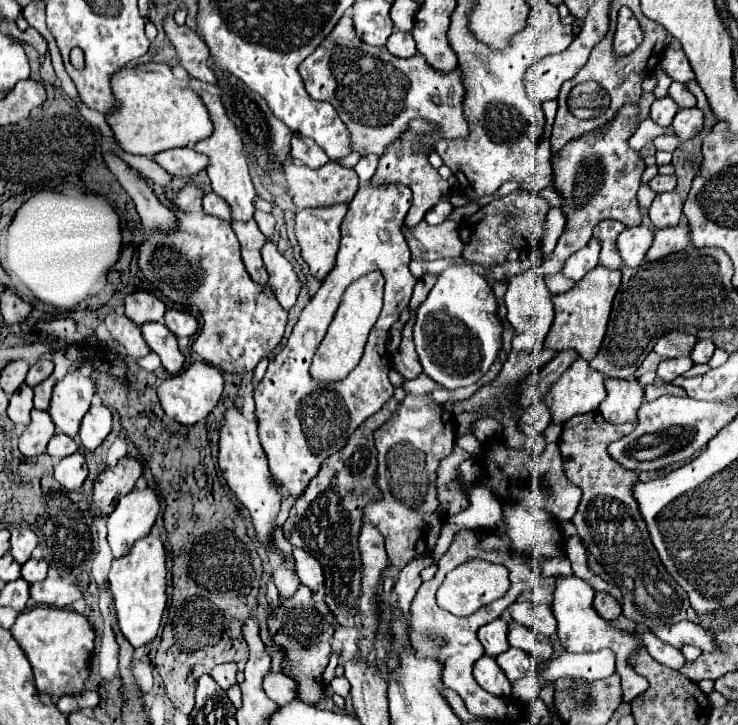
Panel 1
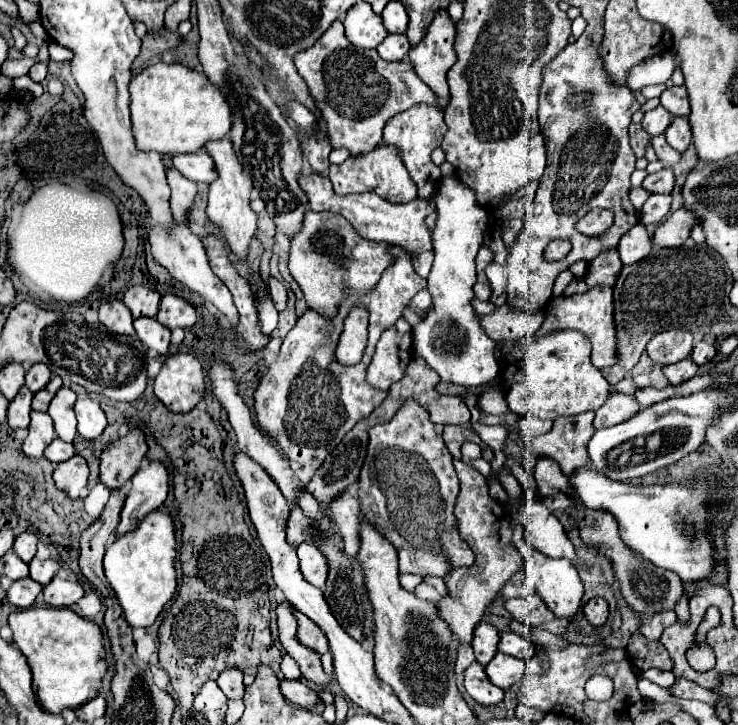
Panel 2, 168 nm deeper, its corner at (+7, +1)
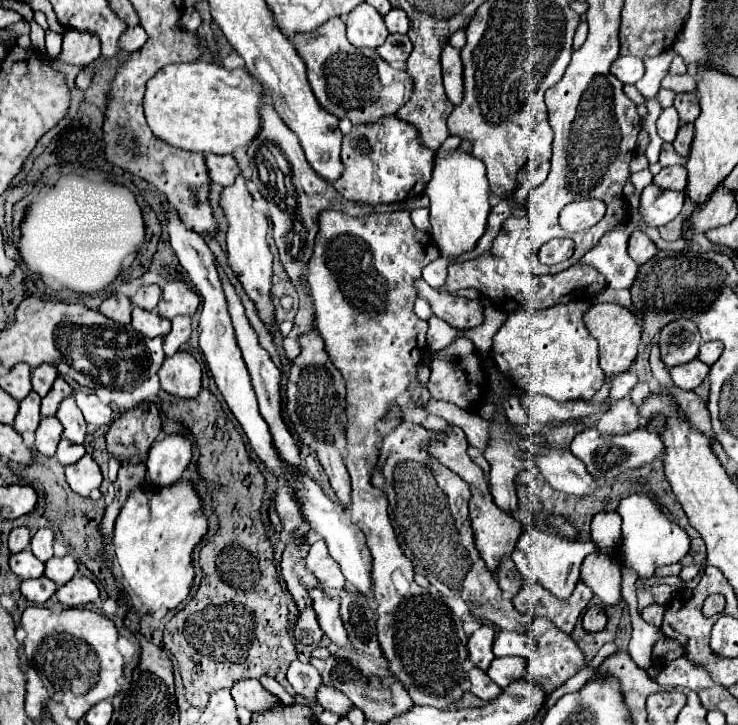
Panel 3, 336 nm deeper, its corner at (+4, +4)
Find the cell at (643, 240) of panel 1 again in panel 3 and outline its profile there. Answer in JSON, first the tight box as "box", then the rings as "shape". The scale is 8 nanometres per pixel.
{"box":[628,231,656,263],"shape":[[[634,231],[628,241],[628,253],[636,263],[644,263],[656,255],[656,245],[642,231]]]}

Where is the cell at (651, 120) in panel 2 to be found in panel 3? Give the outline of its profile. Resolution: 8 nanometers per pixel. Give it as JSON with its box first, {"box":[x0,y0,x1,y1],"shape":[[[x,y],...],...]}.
{"box":[656,107,680,143],"shape":[[[674,107],[662,109],[662,113],[660,113],[658,121],[656,121],[656,127],[658,127],[658,135],[660,135],[664,141],[672,143],[674,137],[676,137],[676,131],[678,131],[678,127],[680,127],[680,119],[678,119],[676,109],[674,109]]]}

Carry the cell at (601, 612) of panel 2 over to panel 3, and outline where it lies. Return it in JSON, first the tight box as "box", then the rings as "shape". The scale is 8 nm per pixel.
{"box":[582,605,608,631],"shape":[[[598,605],[588,607],[584,617],[582,617],[582,627],[586,631],[602,631],[606,627],[606,623],[608,623],[606,611],[602,607],[598,607]]]}

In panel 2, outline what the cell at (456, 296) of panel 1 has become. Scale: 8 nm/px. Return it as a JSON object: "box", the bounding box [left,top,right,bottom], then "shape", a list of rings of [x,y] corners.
{"box":[413,174,499,386],"shape":[[[453,174],[453,176],[443,176],[439,180],[437,192],[433,194],[433,202],[435,202],[435,212],[437,212],[437,220],[435,220],[435,230],[431,232],[433,238],[433,268],[431,274],[427,278],[429,282],[429,292],[433,292],[433,306],[427,318],[423,318],[417,326],[413,326],[413,350],[417,356],[429,360],[429,366],[441,376],[443,382],[453,382],[459,386],[485,386],[489,382],[493,382],[499,374],[499,364],[495,360],[495,342],[485,336],[485,332],[481,332],[481,326],[477,324],[477,312],[471,306],[471,298],[473,298],[473,290],[471,286],[475,284],[477,272],[475,272],[475,256],[477,250],[483,244],[483,234],[487,230],[487,210],[481,208],[475,200],[473,188],[461,184],[461,180]]]}

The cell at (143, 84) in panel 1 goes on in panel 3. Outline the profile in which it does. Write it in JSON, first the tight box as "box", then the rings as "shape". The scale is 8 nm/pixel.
{"box":[144,61,264,185],"shape":[[[192,61],[166,65],[146,83],[144,95],[144,115],[148,127],[156,137],[168,141],[168,145],[200,151],[200,153],[220,153],[206,155],[208,177],[218,185],[232,185],[240,167],[232,155],[234,149],[248,145],[260,131],[258,105],[264,91],[256,79],[252,79],[244,69],[224,69],[216,63]]]}

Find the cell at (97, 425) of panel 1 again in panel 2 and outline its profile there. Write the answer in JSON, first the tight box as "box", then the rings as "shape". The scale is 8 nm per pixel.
{"box":[75,396,107,440],"shape":[[[81,396],[75,402],[75,414],[79,420],[79,434],[87,440],[93,440],[97,436],[101,436],[101,432],[107,426],[107,418],[103,408],[99,406],[97,400],[89,398],[89,396]]]}

